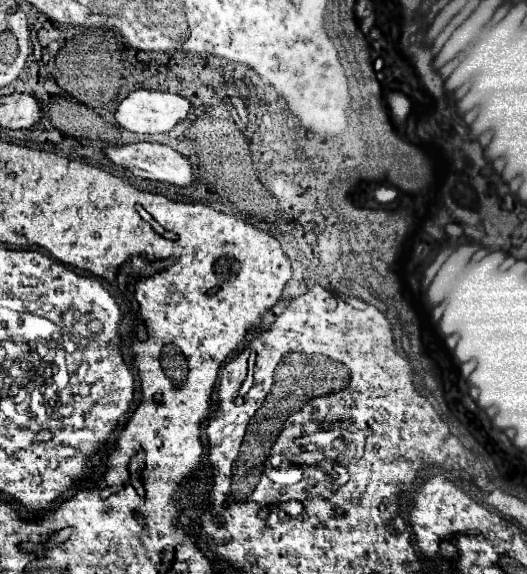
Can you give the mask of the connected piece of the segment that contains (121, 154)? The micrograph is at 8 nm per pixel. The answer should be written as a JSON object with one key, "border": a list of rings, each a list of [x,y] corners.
{"border":[[[134,142],[122,146],[108,146],[104,154],[122,168],[128,168],[134,176],[168,182],[176,186],[192,186],[190,162],[172,150],[170,146],[156,142]]]}

